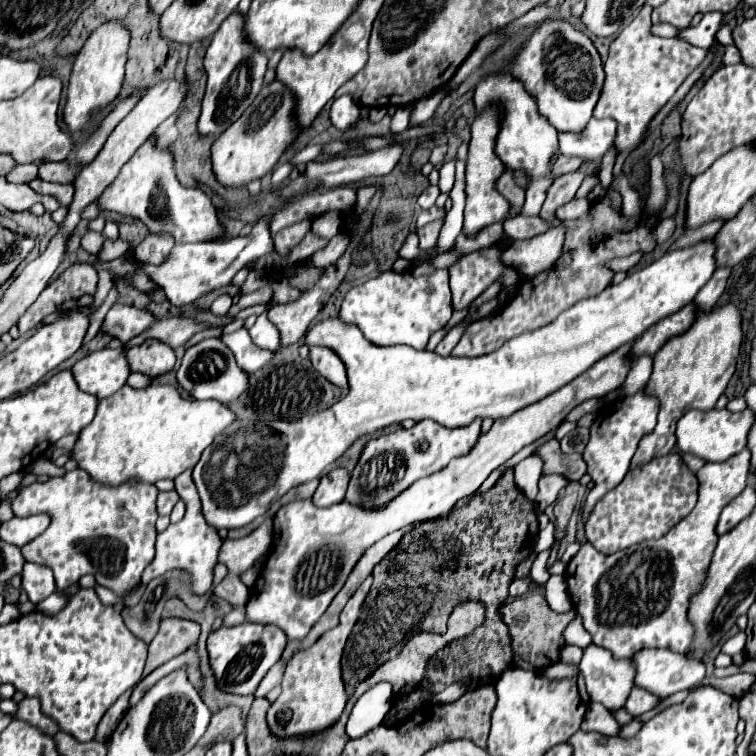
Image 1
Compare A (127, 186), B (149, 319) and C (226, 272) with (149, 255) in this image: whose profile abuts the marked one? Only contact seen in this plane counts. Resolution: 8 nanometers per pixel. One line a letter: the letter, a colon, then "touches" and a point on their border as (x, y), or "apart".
A: touches (165, 234)
B: apart
C: touches (164, 260)

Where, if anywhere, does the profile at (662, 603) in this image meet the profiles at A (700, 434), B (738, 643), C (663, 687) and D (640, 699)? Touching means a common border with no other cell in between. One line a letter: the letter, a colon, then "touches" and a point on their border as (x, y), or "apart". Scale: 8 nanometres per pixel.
A: touches (725, 459)
B: apart
C: touches (658, 647)
D: apart

